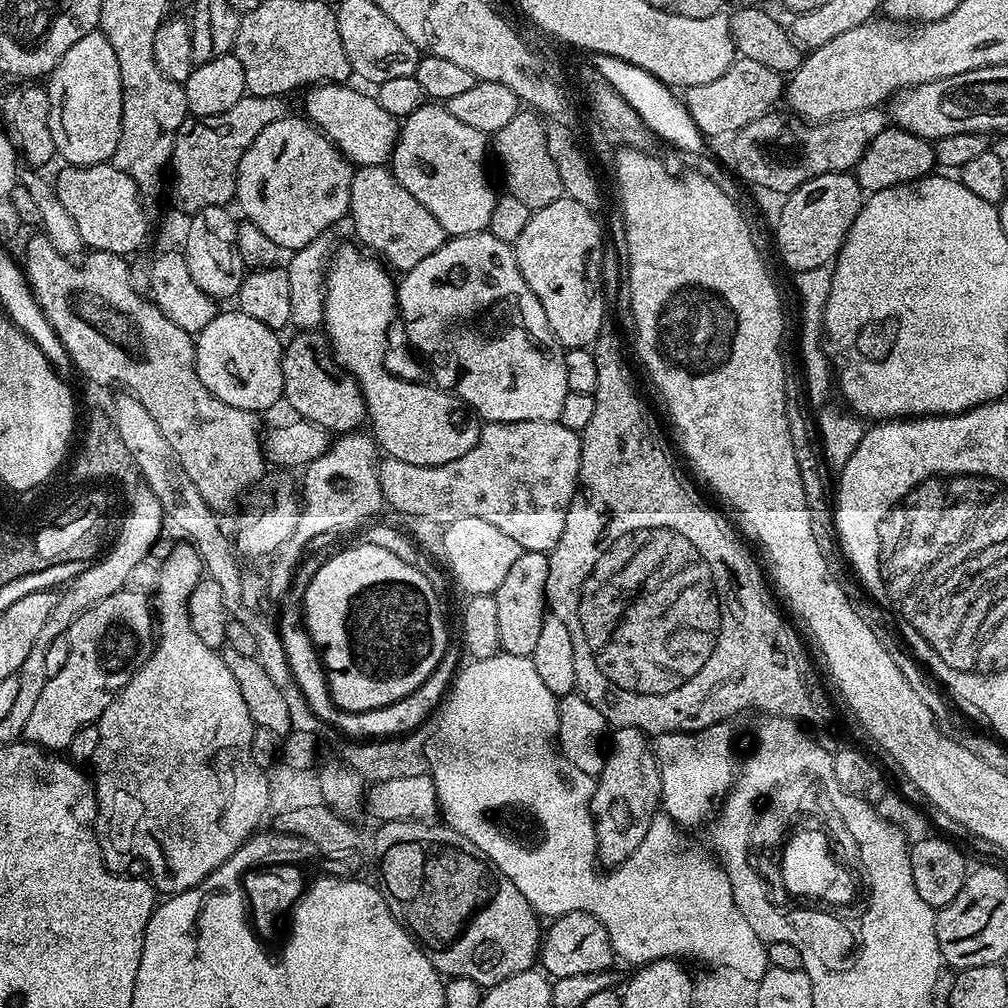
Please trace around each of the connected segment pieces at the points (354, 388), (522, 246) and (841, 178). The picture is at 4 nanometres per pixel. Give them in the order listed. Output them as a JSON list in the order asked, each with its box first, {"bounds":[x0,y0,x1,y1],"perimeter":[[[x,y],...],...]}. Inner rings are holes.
[{"bounds":[283,330,366,434],"perimeter":[[[300,330],[295,335],[292,341],[284,344],[283,403],[285,405],[288,403],[296,411],[293,413],[299,419],[322,426],[330,434],[357,431],[366,420],[366,401],[355,380],[347,374],[331,372],[328,369],[330,366],[333,367],[334,360],[327,351],[323,352],[326,344],[319,331]]]},{"bounds":[514,195,606,350],"perimeter":[[[563,195],[550,202],[550,206],[533,211],[530,222],[526,222],[526,230],[518,234],[514,245],[518,270],[522,278],[526,278],[526,286],[530,286],[534,298],[542,302],[546,322],[550,322],[550,330],[565,350],[595,344],[606,328],[606,292],[600,278],[606,245],[596,215],[593,209],[582,206],[582,202],[574,202]]]},{"bounds":[776,171,866,274],"perimeter":[[[851,171],[815,176],[787,193],[776,220],[776,248],[788,272],[793,274],[831,265],[865,199],[866,193]]]}]

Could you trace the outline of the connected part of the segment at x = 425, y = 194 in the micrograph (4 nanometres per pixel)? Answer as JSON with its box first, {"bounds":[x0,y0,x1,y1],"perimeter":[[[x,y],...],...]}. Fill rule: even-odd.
{"bounds":[390,102,498,237],"perimeter":[[[425,102],[414,114],[403,117],[400,134],[390,157],[392,173],[442,222],[449,237],[485,231],[498,195],[488,181],[484,155],[489,155],[490,140],[474,126],[466,126],[440,102]]]}

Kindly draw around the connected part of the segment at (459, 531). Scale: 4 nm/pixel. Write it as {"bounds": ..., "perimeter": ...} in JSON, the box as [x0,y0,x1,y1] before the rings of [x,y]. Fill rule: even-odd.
{"bounds":[444,518,521,596],"perimeter":[[[458,518],[458,522],[450,522],[444,530],[446,538],[446,561],[447,571],[465,588],[465,593],[473,596],[490,596],[495,594],[498,586],[502,586],[510,566],[518,562],[521,548],[510,534],[502,534],[490,522],[482,518]]]}

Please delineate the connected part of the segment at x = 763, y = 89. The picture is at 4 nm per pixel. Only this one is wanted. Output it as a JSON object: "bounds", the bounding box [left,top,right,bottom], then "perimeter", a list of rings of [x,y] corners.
{"bounds":[682,56,786,138],"perimeter":[[[740,56],[733,60],[724,74],[714,78],[714,82],[706,82],[702,86],[694,86],[683,93],[682,99],[690,112],[691,118],[708,138],[713,136],[731,137],[742,126],[754,122],[754,118],[762,118],[773,111],[776,104],[781,103],[786,92],[786,80],[783,75],[770,66],[762,66],[758,62],[750,62],[750,58]]]}

